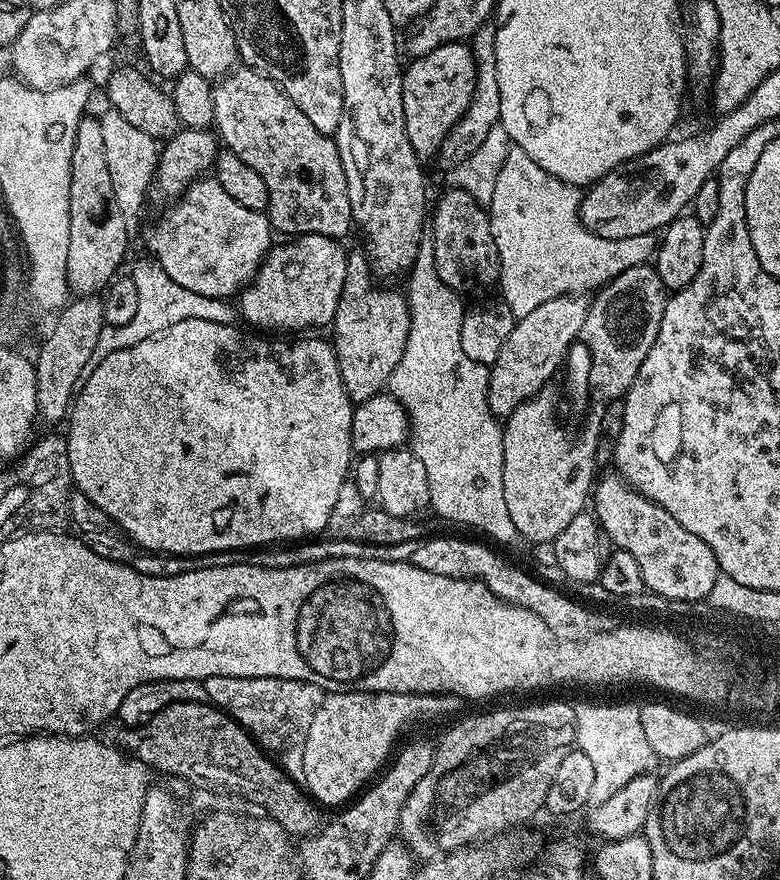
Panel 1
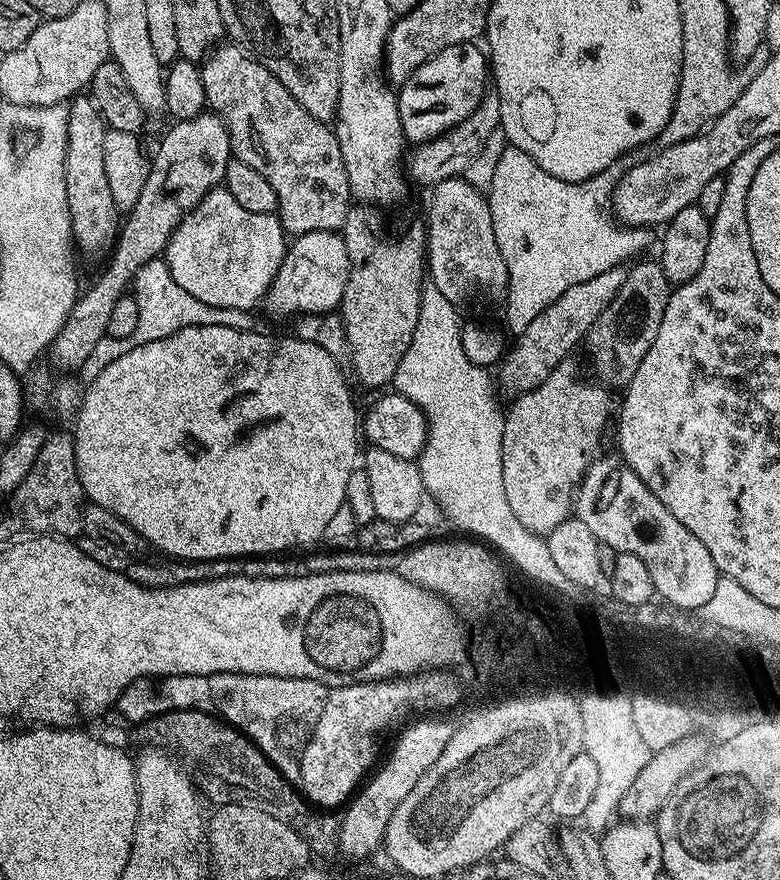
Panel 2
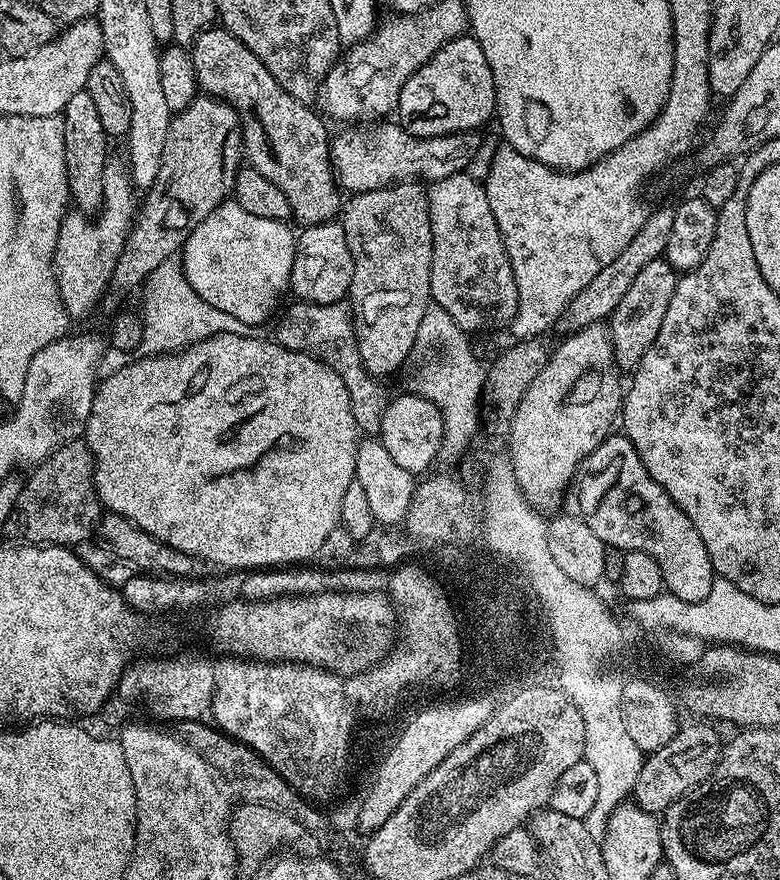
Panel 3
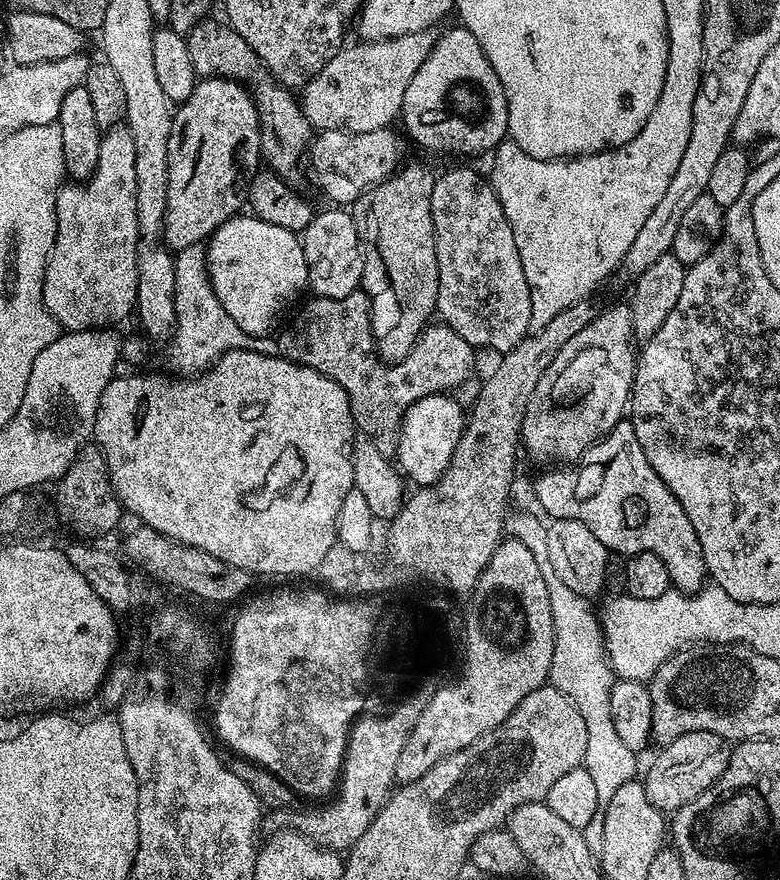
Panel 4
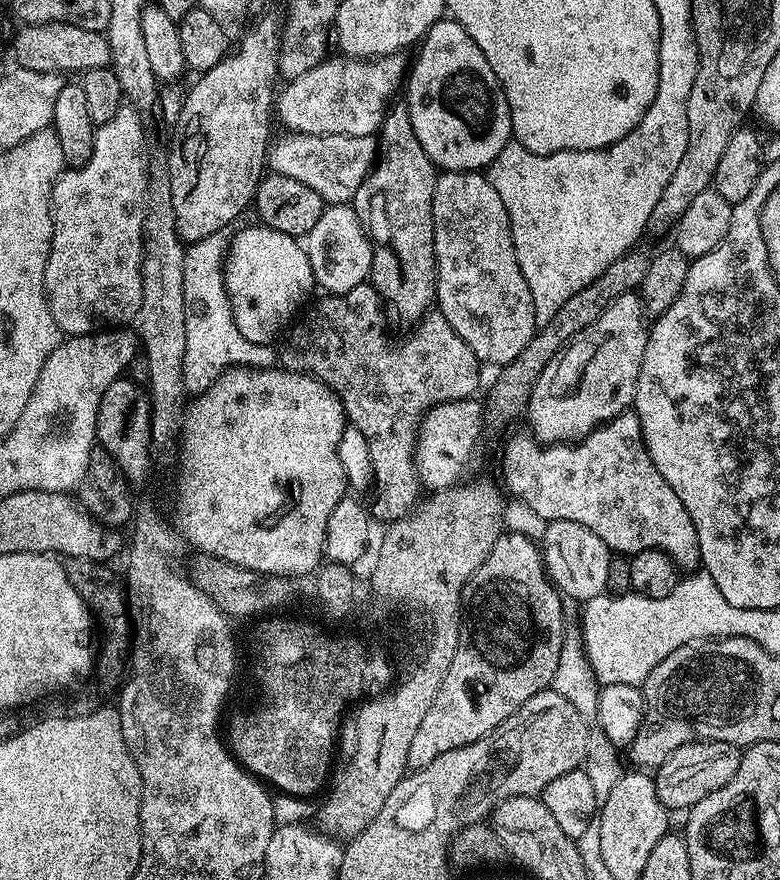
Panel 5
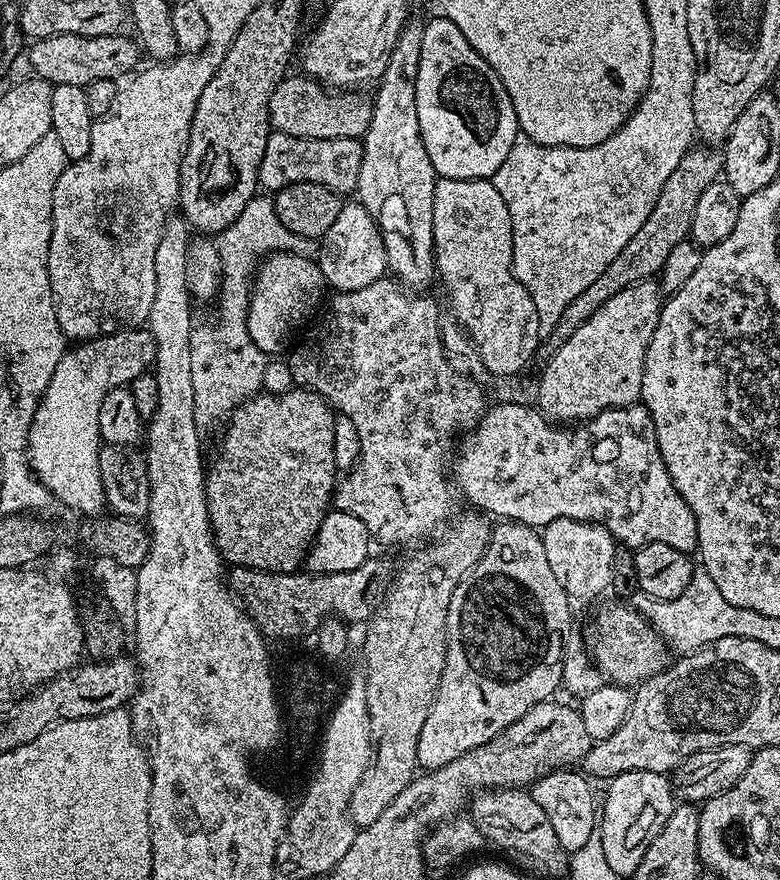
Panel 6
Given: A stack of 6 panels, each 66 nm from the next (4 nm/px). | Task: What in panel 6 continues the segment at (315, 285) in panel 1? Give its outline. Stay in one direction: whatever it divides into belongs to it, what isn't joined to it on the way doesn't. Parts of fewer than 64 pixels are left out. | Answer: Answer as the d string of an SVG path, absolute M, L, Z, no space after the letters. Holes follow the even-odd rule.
M359 202L341 203L338 218L334 218L334 226L330 226L330 230L326 230L326 234L320 237L318 247L323 283L336 292L362 290L362 286L370 286L388 272L386 246L382 242L380 226L376 223L375 215Z

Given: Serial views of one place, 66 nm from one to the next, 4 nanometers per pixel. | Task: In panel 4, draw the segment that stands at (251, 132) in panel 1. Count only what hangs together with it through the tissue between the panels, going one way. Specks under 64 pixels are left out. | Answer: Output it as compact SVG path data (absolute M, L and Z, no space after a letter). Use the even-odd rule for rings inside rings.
M212 19L198 21L186 33L190 62L194 62L197 77L223 76L247 85L252 99L256 102L260 119L260 154L263 163L276 175L293 178L292 176L299 174L300 160L302 164L314 139L311 122L304 117L297 97L265 68L264 63L254 54L254 50L250 50L248 43L223 19Z

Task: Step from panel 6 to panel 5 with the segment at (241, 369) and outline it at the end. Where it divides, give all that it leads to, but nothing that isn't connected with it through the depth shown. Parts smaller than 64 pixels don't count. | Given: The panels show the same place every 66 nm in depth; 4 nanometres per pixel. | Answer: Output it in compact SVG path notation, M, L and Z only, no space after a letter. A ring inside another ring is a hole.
M227 231L215 232L185 247L182 266L182 290L186 302L186 354L184 355L184 386L209 388L229 368L271 368L277 363L275 347L242 338L236 325L228 291L224 285L224 262L230 236Z

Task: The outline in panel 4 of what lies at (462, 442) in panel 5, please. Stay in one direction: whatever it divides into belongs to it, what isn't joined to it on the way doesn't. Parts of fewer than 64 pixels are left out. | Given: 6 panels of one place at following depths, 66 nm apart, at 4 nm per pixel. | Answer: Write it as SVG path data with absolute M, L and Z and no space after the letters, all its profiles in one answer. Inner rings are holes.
M448 394L418 398L418 402L414 402L410 410L406 410L400 423L400 437L396 440L394 460L399 471L411 483L413 480L416 488L425 488L442 478L442 474L450 466L450 458L458 446L460 436L464 433L465 409L460 409L459 399L456 401L452 398Z

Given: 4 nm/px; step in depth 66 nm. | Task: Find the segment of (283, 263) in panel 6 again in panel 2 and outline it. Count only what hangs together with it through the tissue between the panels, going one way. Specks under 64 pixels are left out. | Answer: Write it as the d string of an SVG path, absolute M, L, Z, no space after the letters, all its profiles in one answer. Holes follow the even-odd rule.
M223 187L214 188L211 192L207 192L202 198L199 208L195 208L193 212L188 213L184 217L183 224L180 224L174 230L174 234L168 240L166 249L166 259L170 274L178 282L178 286L182 286L186 290L186 294L194 294L194 298L198 298L198 302L206 302L210 306L218 306L219 308L233 308L239 312L246 312L255 309L255 304L265 299L268 294L268 287L272 284L273 276L278 274L278 270L284 261L282 255L282 244L280 248L280 236L285 233L284 227L280 225L279 215L255 216L250 214L250 210L242 210L238 206L238 202L232 200L232 196Z

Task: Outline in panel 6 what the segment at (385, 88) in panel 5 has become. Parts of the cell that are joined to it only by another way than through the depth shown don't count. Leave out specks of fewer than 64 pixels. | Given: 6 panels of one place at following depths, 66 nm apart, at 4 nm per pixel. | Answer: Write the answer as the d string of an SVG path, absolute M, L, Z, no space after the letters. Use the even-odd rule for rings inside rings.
M303 74L286 76L274 90L268 107L268 121L273 131L290 134L291 137L305 137L307 140L326 138L363 137L369 128L371 103L362 104L357 93L330 93L319 81Z

